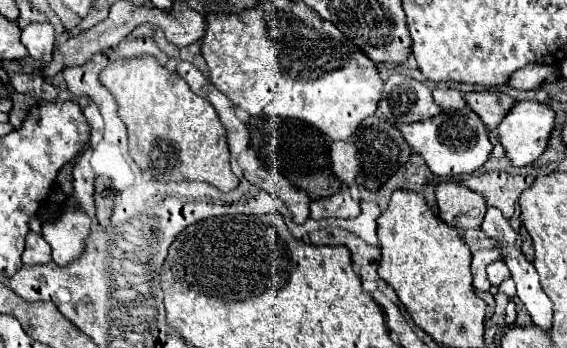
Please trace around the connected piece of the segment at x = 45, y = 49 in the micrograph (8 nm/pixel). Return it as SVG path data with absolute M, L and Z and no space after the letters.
M48 22L26 24L22 28L20 40L32 58L42 60L42 62L52 60L52 52L54 52L54 28L52 28L52 24L48 24Z

